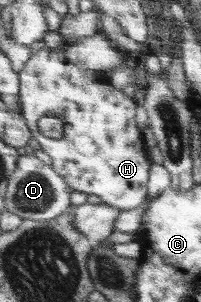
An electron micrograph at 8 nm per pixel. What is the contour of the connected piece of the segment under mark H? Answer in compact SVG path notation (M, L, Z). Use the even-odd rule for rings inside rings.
M47 49L39 56L34 56L20 72L21 102L26 121L32 129L35 139L42 149L53 159L55 168L68 185L80 192L96 194L110 206L120 210L132 210L142 206L150 196L148 184L151 180L152 161L148 158L149 147L144 141L144 134L138 128L136 112L138 104L134 98L125 96L124 91L112 84L98 80L98 72L86 71L80 66L71 64L67 50ZM44 116L52 116L64 122L64 136L60 139L48 138L40 132L38 122Z

